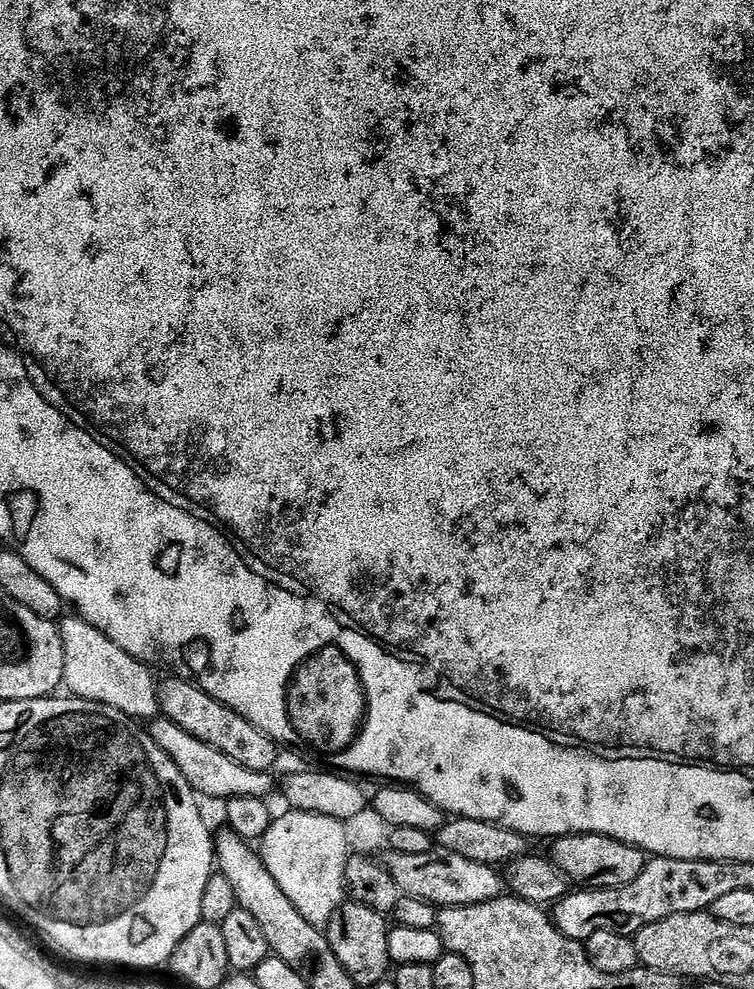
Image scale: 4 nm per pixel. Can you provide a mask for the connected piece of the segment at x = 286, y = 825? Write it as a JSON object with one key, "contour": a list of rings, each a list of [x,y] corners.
{"contour":[[[284,810],[271,821],[262,839],[262,859],[270,878],[278,882],[282,894],[294,902],[294,910],[315,928],[323,929],[345,903],[344,871],[350,855],[343,820]]]}

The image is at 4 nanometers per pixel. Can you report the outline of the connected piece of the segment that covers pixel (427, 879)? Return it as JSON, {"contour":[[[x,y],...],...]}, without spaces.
{"contour":[[[433,850],[426,854],[398,854],[392,852],[386,860],[388,872],[398,882],[401,893],[410,898],[424,900],[427,904],[435,904],[445,908],[457,908],[463,904],[481,904],[487,900],[499,900],[505,891],[506,884],[501,873],[496,868],[491,868],[478,862],[470,862],[470,858],[462,858],[462,854],[450,854],[443,850]]]}

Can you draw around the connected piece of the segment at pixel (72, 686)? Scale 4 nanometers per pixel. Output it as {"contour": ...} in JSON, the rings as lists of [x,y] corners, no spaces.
{"contour":[[[72,614],[59,621],[64,647],[64,683],[73,697],[93,700],[105,708],[113,707],[137,722],[155,721],[161,715],[157,677],[152,677],[149,665],[135,660],[126,650],[114,646],[106,634],[90,626],[79,615]]]}

